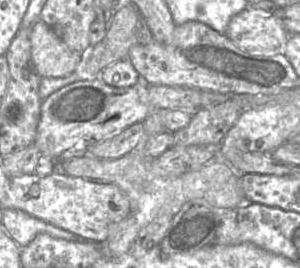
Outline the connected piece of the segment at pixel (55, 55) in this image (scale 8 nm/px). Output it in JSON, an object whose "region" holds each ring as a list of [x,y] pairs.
{"region":[[[42,20],[31,28],[31,56],[39,76],[57,78],[72,74],[81,54],[72,51]]]}

